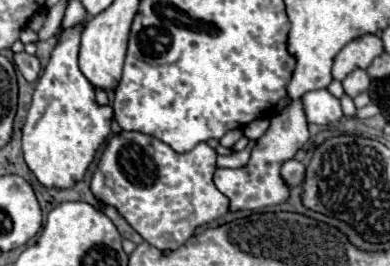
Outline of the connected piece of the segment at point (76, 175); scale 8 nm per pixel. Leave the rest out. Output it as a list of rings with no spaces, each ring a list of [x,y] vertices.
[[[83,26],[61,32],[61,42],[55,46],[43,76],[37,80],[23,126],[25,162],[47,188],[71,188],[79,182],[87,166],[93,162],[95,152],[111,132],[113,108],[97,104],[93,84],[77,66],[81,30]]]

